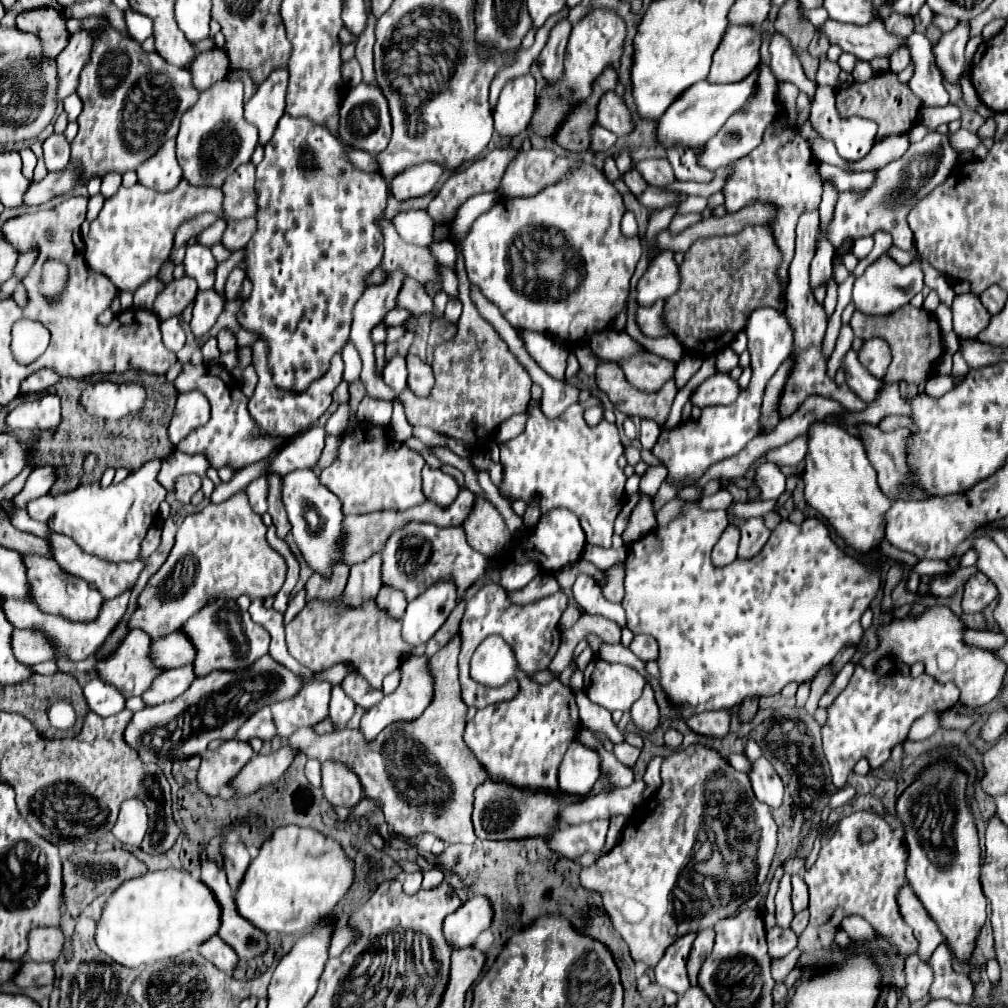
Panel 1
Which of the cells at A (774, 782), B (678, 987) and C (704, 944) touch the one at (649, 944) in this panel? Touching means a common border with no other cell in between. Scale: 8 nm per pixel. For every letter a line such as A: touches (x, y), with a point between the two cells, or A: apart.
A: touches (755, 795)
B: touches (672, 944)
C: touches (703, 929)

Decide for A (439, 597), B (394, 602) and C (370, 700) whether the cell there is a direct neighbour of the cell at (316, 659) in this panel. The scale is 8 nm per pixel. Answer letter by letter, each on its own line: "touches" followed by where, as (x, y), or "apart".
A: touches (403, 639)
B: touches (385, 612)
C: touches (367, 680)

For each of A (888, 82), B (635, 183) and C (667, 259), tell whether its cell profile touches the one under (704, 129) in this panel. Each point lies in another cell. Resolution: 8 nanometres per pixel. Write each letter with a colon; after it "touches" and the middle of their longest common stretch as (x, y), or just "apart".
A: apart
B: apart
C: apart

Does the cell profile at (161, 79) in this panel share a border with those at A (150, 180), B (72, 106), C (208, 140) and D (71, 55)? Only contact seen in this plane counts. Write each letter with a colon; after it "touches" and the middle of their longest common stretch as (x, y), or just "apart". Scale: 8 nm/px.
A: touches (155, 153)
B: touches (82, 105)
C: touches (184, 112)
D: touches (86, 62)

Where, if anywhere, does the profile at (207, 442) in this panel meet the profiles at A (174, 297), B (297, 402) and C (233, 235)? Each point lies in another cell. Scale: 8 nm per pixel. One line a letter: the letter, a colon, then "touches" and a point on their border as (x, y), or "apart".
A: apart
B: touches (258, 426)
C: apart

